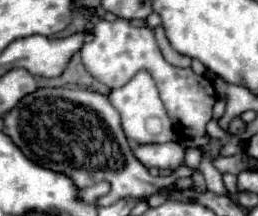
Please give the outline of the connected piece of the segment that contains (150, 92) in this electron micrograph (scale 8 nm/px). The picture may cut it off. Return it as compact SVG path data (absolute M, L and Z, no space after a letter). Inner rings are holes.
M139 70L125 86L113 90L109 94L109 100L115 106L115 110L121 114L123 130L125 130L129 140L133 140L137 144L161 144L161 142L179 140L177 132L173 130L173 124L171 124L169 116L163 108L163 102L159 100L155 80L147 70Z

